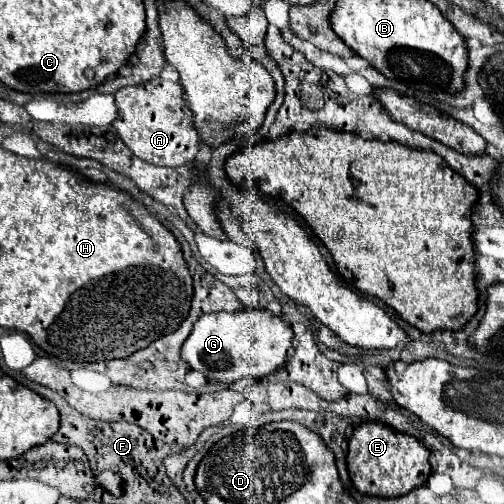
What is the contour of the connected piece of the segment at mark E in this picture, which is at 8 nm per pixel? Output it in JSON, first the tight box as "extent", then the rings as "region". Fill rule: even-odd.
{"extent":[346,422,430,498],"region":[[[364,422],[354,430],[350,438],[346,462],[348,474],[360,494],[396,498],[408,494],[412,488],[418,488],[420,484],[426,484],[430,476],[428,456],[430,452],[420,440],[408,434],[400,434],[380,422]]]}

